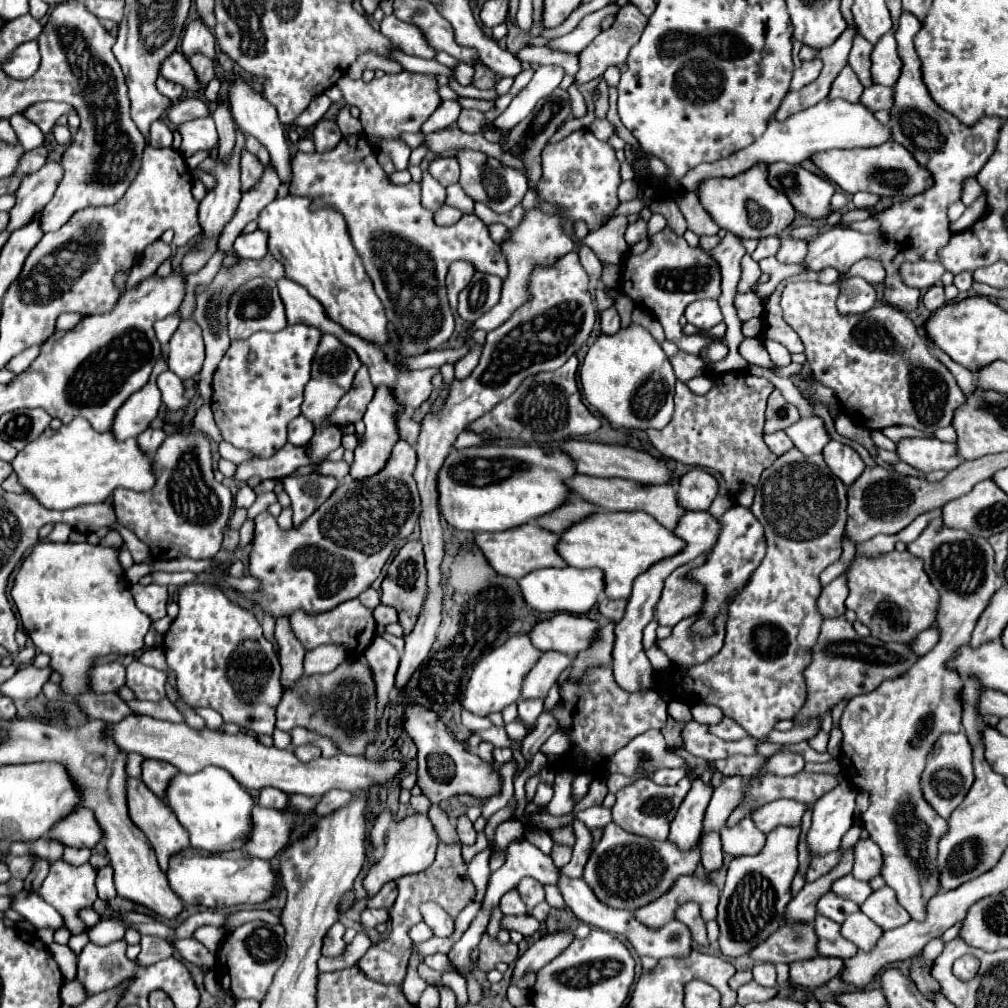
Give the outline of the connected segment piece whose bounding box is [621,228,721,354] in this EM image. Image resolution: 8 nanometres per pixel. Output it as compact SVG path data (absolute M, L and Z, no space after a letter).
M663 228L659 234L655 234L651 238L651 248L645 250L643 254L637 254L637 256L629 256L623 264L623 276L621 276L621 292L627 294L637 306L643 306L647 308L653 316L657 316L657 322L663 326L665 330L665 336L667 340L675 342L681 350L687 350L691 354L699 354L703 346L711 344L713 340L711 338L703 338L703 336L685 336L681 332L681 316L687 308L687 304L695 302L695 300L701 300L701 298L713 298L717 300L719 298L719 292L721 292L721 274L719 274L719 266L717 262L701 248L691 248L683 236L677 236L671 228Z

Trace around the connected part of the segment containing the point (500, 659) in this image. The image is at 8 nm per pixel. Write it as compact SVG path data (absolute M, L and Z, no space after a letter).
M517 634L513 638L509 638L503 646L495 648L493 652L489 652L473 670L473 676L467 684L467 692L465 692L465 710L477 714L477 716L487 716L491 712L501 712L505 706L517 702L517 698L521 696L521 686L523 680L527 676L527 672L535 666L535 662L539 660L541 650L537 650L531 644L529 634Z

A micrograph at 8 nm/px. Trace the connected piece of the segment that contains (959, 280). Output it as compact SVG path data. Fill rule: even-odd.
M959 272L957 276L955 276L955 282L953 282L957 288L959 288L959 292L967 292L969 288L971 288L971 284L973 284L973 272Z

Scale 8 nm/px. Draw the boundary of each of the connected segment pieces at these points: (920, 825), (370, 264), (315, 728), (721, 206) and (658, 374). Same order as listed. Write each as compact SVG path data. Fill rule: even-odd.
M935 518L927 524L923 534L907 544L907 550L921 558L925 564L925 570L933 582L933 586L941 594L939 602L939 616L937 624L941 628L941 640L937 646L921 656L913 668L895 678L883 682L877 690L857 696L851 700L851 704L845 706L843 716L841 716L841 732L843 732L843 742L841 742L841 762L843 762L843 774L845 778L857 788L865 790L869 794L869 808L861 816L863 828L869 832L869 838L881 848L883 852L883 868L881 876L887 886L891 886L897 894L899 904L915 918L923 920L925 918L925 904L931 896L939 892L937 880L939 880L939 870L937 870L937 840L947 832L947 820L943 820L939 814L931 810L931 806L923 800L921 788L919 788L919 776L925 766L925 756L933 748L935 740L945 734L945 732L959 732L961 730L961 704L955 700L955 692L963 688L963 678L959 672L947 666L947 662L959 652L963 644L971 640L971 632L981 616L981 612L987 608L991 596L997 590L997 574L993 570L993 548L987 542L987 538L971 536L969 532L955 530L943 526L941 518Z
M363 134L345 136L335 150L325 154L297 154L289 192L309 196L317 206L331 204L343 212L353 246L375 284L387 320L395 326L399 354L405 358L435 350L453 334L455 322L445 286L451 262L469 260L479 272L507 276L507 260L499 244L491 240L487 226L475 214L463 216L455 226L437 226L433 214L421 206L419 184L393 184Z
M345 660L327 674L303 674L291 688L283 690L275 726L283 732L295 726L307 728L321 736L329 736L341 752L365 756L367 748L379 736L375 680L367 660Z
M757 164L735 178L705 180L699 188L699 200L703 208L711 214L711 218L719 224L719 228L739 238L759 240L767 236L779 236L787 226L791 226L791 222L797 216L787 196L769 186L765 164Z
M639 324L621 328L613 336L601 334L587 350L579 378L587 402L607 418L615 430L665 428L671 422L677 382L673 366L669 364L661 344Z

